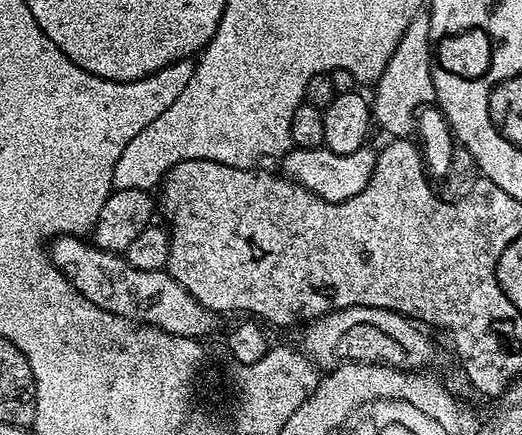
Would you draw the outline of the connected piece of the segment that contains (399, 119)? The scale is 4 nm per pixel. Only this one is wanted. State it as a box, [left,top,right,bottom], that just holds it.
[370,14,436,138]

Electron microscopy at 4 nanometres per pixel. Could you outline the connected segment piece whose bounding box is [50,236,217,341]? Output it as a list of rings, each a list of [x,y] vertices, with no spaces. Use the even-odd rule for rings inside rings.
[[[57,236],[51,241],[50,255],[52,264],[66,279],[81,292],[87,300],[94,302],[96,308],[106,310],[115,316],[124,316],[141,324],[151,324],[153,328],[160,328],[182,338],[203,341],[216,328],[217,317],[202,302],[191,296],[176,279],[166,270],[163,272],[147,272],[138,270],[128,264],[123,255],[108,252],[104,248],[97,248],[95,243],[78,236]]]

